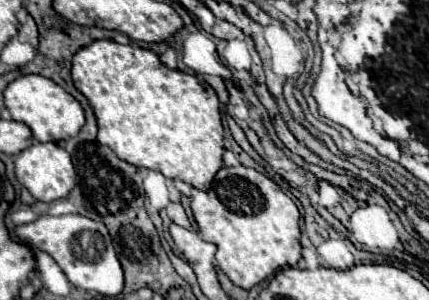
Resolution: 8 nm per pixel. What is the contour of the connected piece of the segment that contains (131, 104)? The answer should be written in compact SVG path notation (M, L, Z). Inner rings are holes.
M93 41L79 49L73 55L71 77L75 89L81 91L93 107L99 127L99 143L109 145L119 159L159 171L169 179L181 179L195 189L207 189L211 185L211 179L223 165L223 125L219 99L211 85L197 75L167 69L153 51L135 45L119 45L115 41Z

